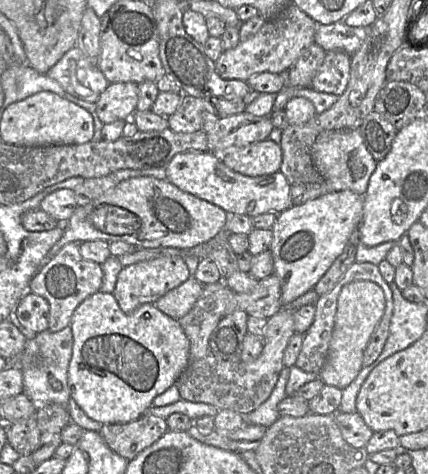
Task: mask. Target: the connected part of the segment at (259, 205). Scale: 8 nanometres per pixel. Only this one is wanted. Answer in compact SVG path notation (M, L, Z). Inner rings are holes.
M210 151L178 153L170 160L165 169L166 180L182 191L221 207L228 214L250 217L269 212L279 214L291 206L290 186L281 171L272 175L245 176L228 168L217 154Z

